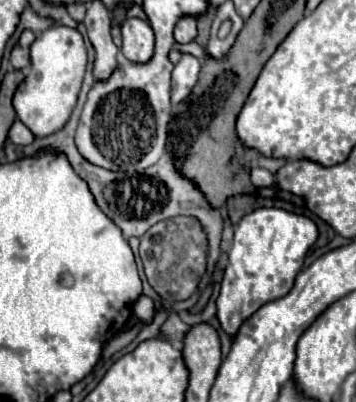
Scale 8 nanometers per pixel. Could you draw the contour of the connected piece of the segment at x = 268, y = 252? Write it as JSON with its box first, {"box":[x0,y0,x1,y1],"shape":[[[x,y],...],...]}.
{"box":[217,209,317,339],"shape":[[[257,209],[245,215],[233,237],[229,265],[225,267],[221,293],[217,297],[217,319],[221,329],[235,339],[241,325],[265,303],[285,297],[303,267],[305,253],[317,240],[317,227],[309,217],[287,213],[283,209]]]}

